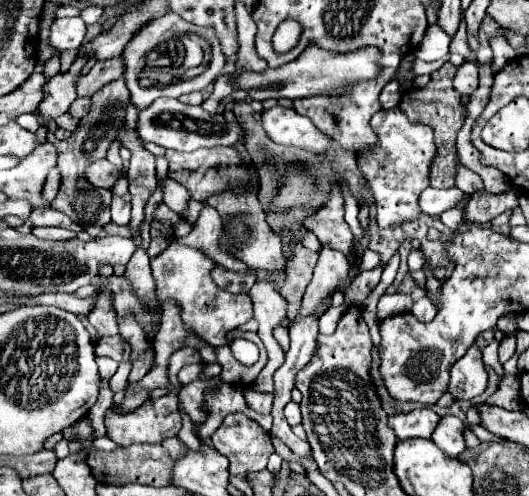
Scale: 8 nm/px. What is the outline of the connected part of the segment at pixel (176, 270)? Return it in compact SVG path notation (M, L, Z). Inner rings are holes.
M176 240L170 242L170 246L156 258L152 258L152 274L156 278L158 286L158 298L160 304L164 298L174 298L182 308L182 320L184 324L192 326L196 330L196 336L206 340L208 344L222 346L226 342L226 334L240 324L248 322L252 318L252 302L248 294L230 294L214 284L210 278L210 270L214 262L202 254L196 248L188 248L178 244Z

